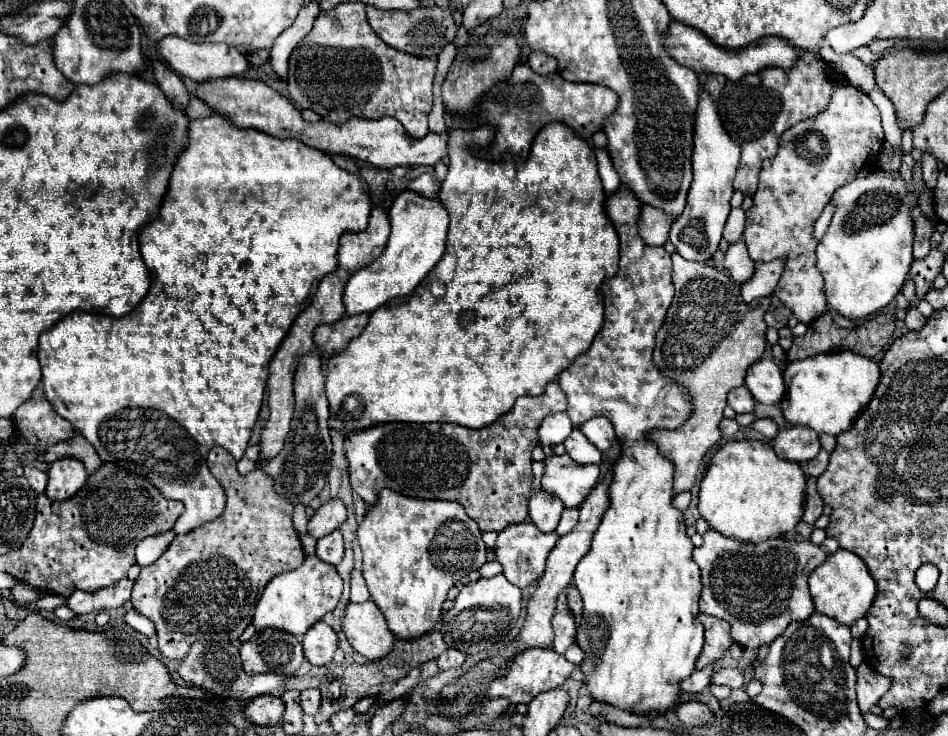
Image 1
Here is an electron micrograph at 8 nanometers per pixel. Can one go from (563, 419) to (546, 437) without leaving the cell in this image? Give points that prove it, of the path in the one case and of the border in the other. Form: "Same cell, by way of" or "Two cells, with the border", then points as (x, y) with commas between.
Same cell, by way of (556, 429)

